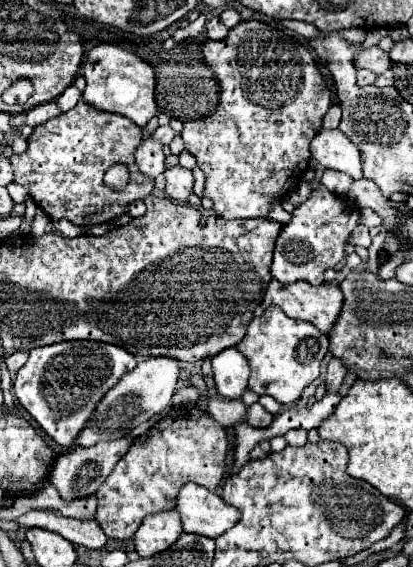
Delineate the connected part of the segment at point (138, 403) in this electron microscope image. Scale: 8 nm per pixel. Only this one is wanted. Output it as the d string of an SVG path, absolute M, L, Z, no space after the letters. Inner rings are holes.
M160 356L140 362L132 372L126 372L126 376L122 376L122 380L118 380L118 384L110 388L110 392L106 392L102 402L98 402L98 408L94 408L94 416L86 422L86 428L82 428L82 436L78 436L78 440L70 448L62 448L62 454L74 452L74 448L90 448L98 442L126 436L130 430L150 420L152 416L160 414L172 404L178 380L180 380L178 360Z

